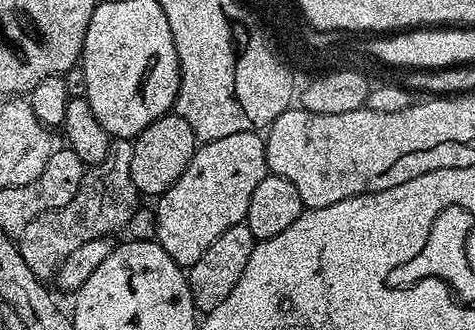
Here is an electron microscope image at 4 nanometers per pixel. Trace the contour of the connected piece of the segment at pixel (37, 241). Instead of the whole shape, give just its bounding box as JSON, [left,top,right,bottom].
[17,139,141,278]

